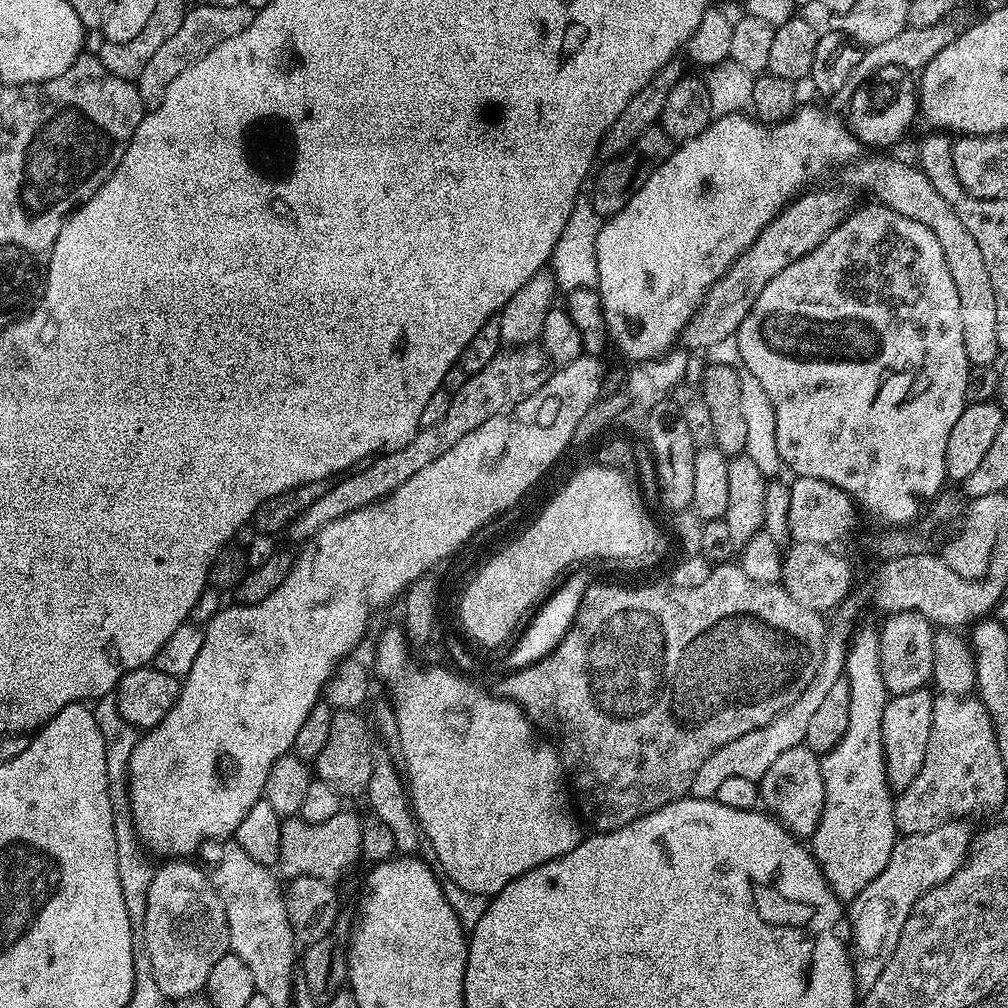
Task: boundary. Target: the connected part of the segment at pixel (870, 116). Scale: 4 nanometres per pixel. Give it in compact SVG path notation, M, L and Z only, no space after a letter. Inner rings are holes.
M886 66L878 70L861 88L847 101L848 116L846 123L861 145L872 150L888 150L908 132L908 127L918 116L918 84L913 73L898 66Z

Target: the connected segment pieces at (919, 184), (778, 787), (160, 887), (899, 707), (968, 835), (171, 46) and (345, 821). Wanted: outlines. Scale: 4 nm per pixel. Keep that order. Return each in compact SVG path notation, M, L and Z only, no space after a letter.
M888 154L868 155L843 169L845 178L849 180L847 183L853 189L874 192L875 199L887 208L898 210L898 214L906 218L914 218L914 222L922 222L922 226L930 226L934 238L938 238L942 246L942 254L946 254L946 267L950 270L950 278L954 278L954 287L958 289L962 343L966 346L968 363L972 368L995 365L995 360L1002 356L1002 349L998 346L998 302L994 298L994 286L986 271L982 250L978 250L978 242L974 242L974 234L962 226L962 218L954 214L950 202L946 202L946 198L934 190L934 182L930 182L930 178L926 178L915 163L903 164L900 160L891 160Z
M805 744L794 746L794 750L785 750L770 765L770 770L759 780L760 804L776 821L797 838L811 838L818 830L822 818L822 806L826 798L826 786L822 782L820 756L812 752Z
M172 858L155 869L152 873L150 890L146 894L146 914L142 921L144 927L143 951L150 958L150 966L154 974L154 982L158 982L161 997L177 1000L186 994L201 991L210 978L210 970L214 970L214 962L218 958L229 955L228 923L224 897L212 885L212 880L204 873L203 867L188 858Z
M927 687L910 690L910 694L892 696L886 706L886 714L882 714L882 746L884 747L884 773L888 785L893 790L902 790L918 778L918 770L922 770L922 762L926 762L926 746L930 746L930 726L932 725L933 693Z
M952 820L922 834L901 835L890 854L890 862L886 862L886 870L882 870L882 874L878 874L878 878L874 878L874 882L862 890L862 894L851 900L846 912L847 919L852 919L850 955L856 987L861 993L872 989L882 970L886 970L886 962L890 962L902 938L906 918L910 916L915 903L963 866L973 844L972 828L964 820Z
M203 2L197 8L189 7L182 18L182 26L178 26L178 31L154 53L154 58L150 58L150 63L142 69L142 74L134 82L145 109L157 108L162 102L166 86L170 86L170 82L174 82L174 78L178 78L178 74L182 74L186 66L198 62L198 58L214 50L218 42L226 42L226 38L242 34L242 30L250 26L253 15L253 9L244 2L236 6L216 6Z
M342 810L334 814L334 818L317 824L299 818L285 819L280 826L279 875L287 878L309 876L336 882L356 859L361 859L364 829L365 825L360 824L359 818L348 810Z

